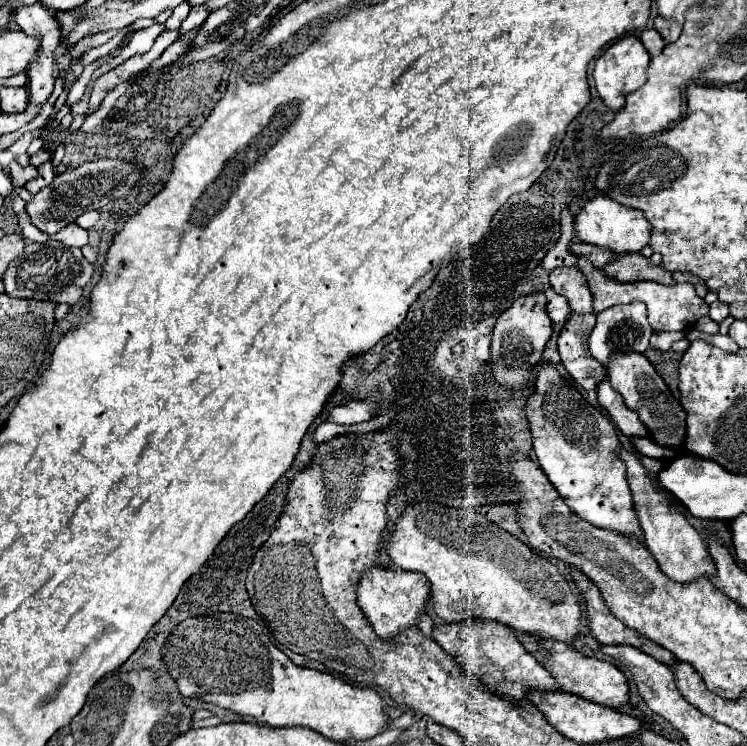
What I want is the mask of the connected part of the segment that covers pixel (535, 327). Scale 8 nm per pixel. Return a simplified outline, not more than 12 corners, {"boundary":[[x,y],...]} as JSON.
{"boundary":[[542,292],[496,320],[498,384],[528,384],[552,334]]}

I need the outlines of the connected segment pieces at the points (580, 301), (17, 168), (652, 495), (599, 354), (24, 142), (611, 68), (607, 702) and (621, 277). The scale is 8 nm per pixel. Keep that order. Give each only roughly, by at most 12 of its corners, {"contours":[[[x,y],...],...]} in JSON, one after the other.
{"contours":[[[576,266],[552,270],[550,286],[574,314],[592,314],[592,294]],[[14,162],[12,188],[20,188],[38,176],[38,168],[32,164],[22,166]],[[622,448],[646,548],[670,580],[714,578],[674,496]],[[642,302],[596,314],[590,354],[644,352],[652,328]],[[26,132],[8,150],[24,154],[38,132]],[[638,36],[614,42],[594,66],[596,90],[618,112],[646,84]],[[518,634],[562,690],[594,704],[630,702],[614,664]],[[616,254],[602,272],[616,282],[674,284],[642,254]]]}

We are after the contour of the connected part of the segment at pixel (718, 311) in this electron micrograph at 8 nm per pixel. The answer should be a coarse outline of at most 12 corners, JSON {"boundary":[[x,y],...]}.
{"boundary":[[722,302],[710,304],[710,318],[722,322],[730,312]]}

